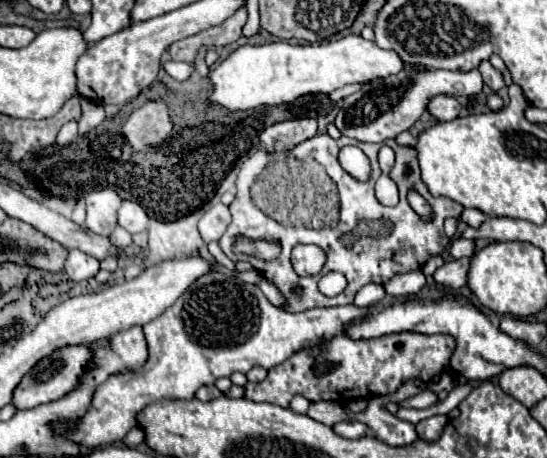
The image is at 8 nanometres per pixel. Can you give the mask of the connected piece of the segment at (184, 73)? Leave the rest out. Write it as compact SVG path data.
M166 61L164 63L166 73L170 73L174 79L184 81L192 75L192 63L182 63L182 61Z

